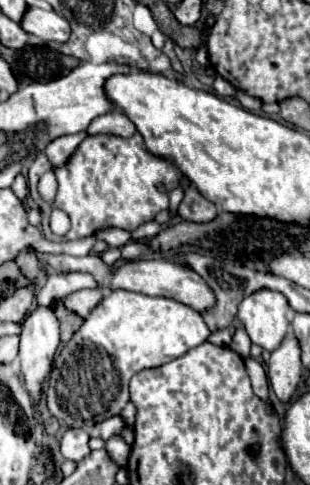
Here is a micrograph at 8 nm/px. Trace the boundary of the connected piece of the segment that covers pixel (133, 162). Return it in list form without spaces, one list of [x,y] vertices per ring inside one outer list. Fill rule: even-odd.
[[[115,134],[87,136],[63,166],[53,166],[49,158],[41,152],[33,160],[27,176],[29,194],[39,204],[39,210],[43,216],[41,230],[45,238],[53,242],[79,240],[85,236],[93,236],[101,228],[111,228],[111,226],[123,228],[123,230],[135,230],[137,226],[153,220],[157,212],[167,210],[171,182],[175,182],[175,188],[177,188],[179,184],[177,168],[169,160],[149,154],[139,134],[133,134],[131,138],[121,138]],[[47,170],[53,170],[59,182],[55,208],[61,208],[71,218],[71,230],[61,238],[49,230],[51,206],[43,202],[37,194],[37,180]],[[159,184],[165,188],[165,192],[159,190]]]

